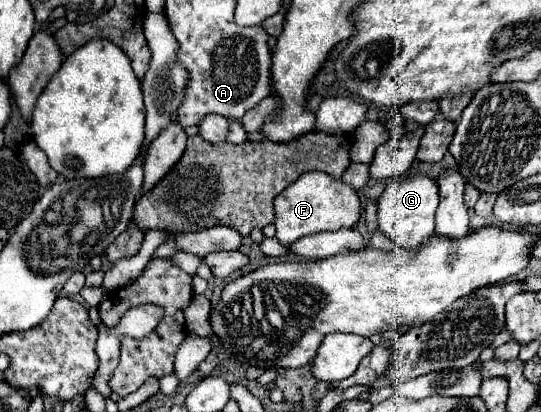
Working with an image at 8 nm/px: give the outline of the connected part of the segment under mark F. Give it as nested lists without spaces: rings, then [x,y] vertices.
[[[307,172],[275,198],[275,228],[277,228],[275,238],[279,240],[279,244],[287,246],[309,234],[353,228],[359,216],[361,216],[361,202],[353,186],[325,172]]]

